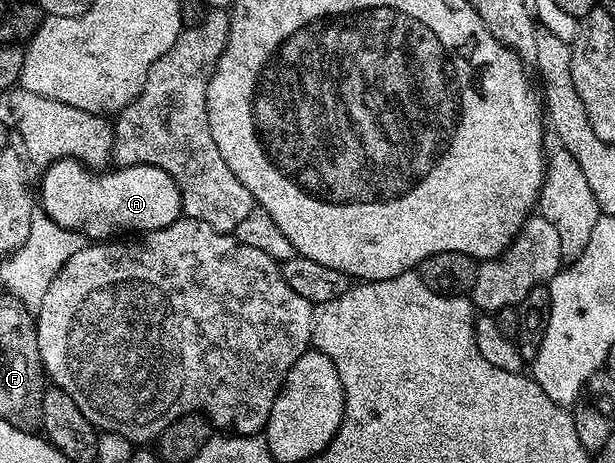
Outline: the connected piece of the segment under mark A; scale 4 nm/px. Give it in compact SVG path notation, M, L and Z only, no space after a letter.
M59 159L44 168L39 187L39 207L46 211L51 221L65 230L75 231L89 241L109 241L121 237L124 231L144 233L163 229L182 218L181 194L177 183L163 169L151 165L117 167L116 169L90 169L80 159Z

